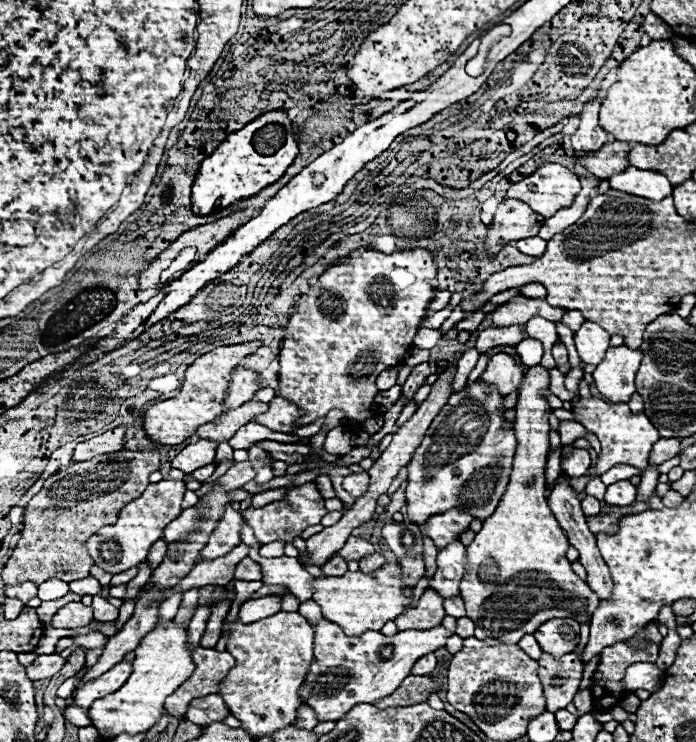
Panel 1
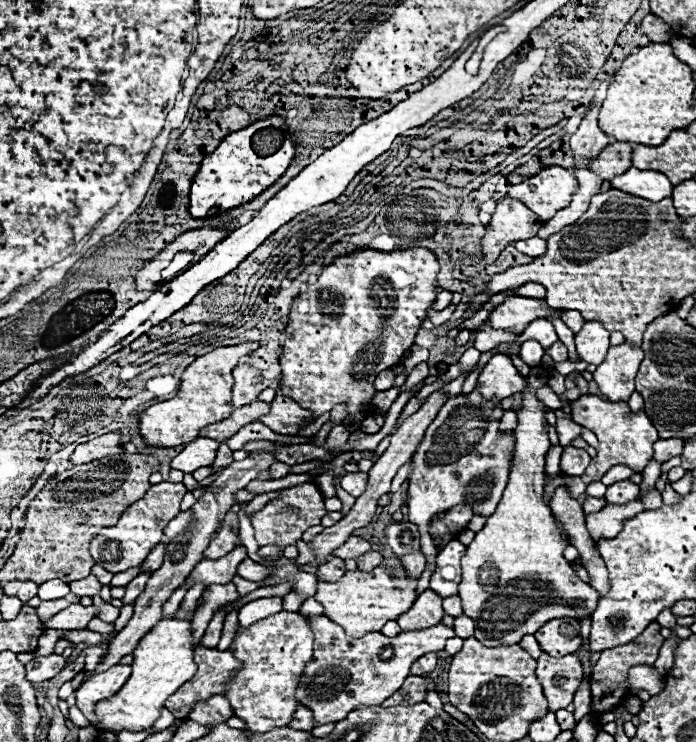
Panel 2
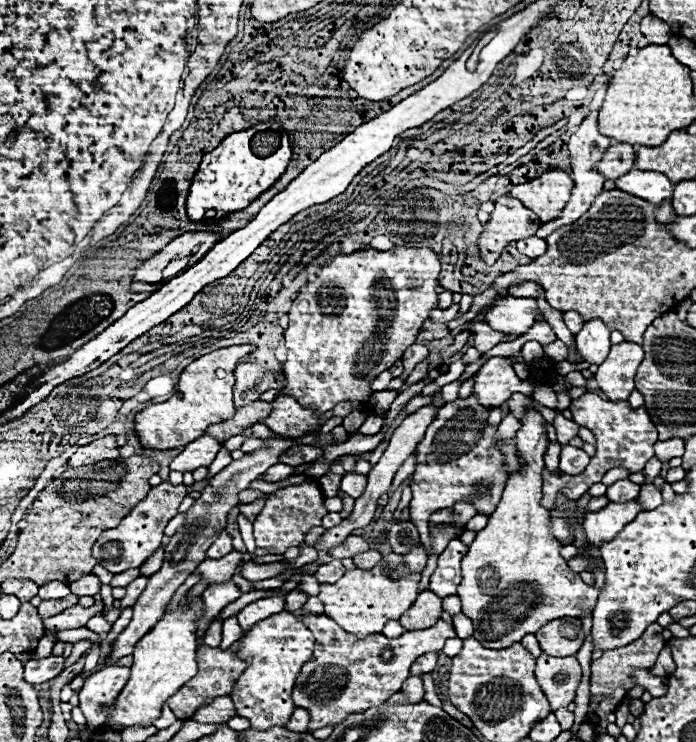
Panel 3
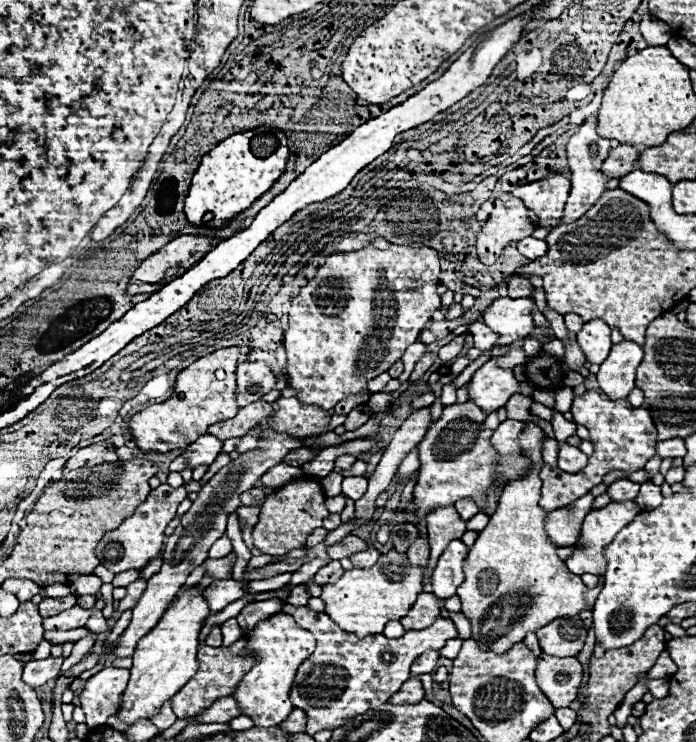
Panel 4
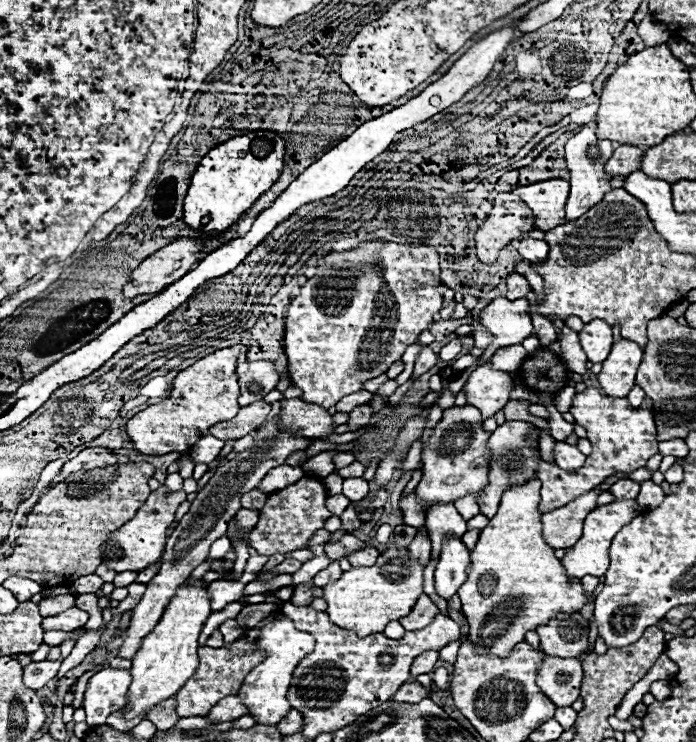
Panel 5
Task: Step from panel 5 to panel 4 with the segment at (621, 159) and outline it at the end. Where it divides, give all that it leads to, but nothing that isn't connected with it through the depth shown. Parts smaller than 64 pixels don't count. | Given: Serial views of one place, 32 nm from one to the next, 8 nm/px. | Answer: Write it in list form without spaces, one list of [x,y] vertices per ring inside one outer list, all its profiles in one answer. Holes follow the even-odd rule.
[[[618,144],[610,148],[608,158],[602,162],[602,174],[608,178],[620,178],[626,176],[630,170],[634,170],[634,164],[638,162],[638,148],[630,144]]]

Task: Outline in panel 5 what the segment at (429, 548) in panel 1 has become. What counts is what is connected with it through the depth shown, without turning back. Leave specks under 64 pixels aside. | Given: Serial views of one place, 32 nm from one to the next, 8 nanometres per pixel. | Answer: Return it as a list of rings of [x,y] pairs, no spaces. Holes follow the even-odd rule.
[[[464,404],[464,406],[452,406],[444,410],[442,420],[434,426],[428,442],[422,444],[422,478],[416,486],[416,496],[424,502],[424,510],[432,508],[434,504],[452,504],[458,498],[464,498],[466,494],[474,494],[476,498],[482,496],[482,490],[488,486],[488,474],[490,474],[490,450],[486,446],[490,438],[490,432],[482,430],[482,414],[476,406]]]

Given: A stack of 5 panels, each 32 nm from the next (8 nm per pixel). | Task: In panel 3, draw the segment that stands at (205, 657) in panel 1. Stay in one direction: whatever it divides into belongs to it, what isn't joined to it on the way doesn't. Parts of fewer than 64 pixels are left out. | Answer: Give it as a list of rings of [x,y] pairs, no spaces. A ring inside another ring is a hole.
[[[204,644],[198,646],[196,650],[196,662],[198,662],[198,674],[186,682],[174,696],[170,696],[166,700],[166,704],[170,706],[170,710],[176,714],[176,718],[180,720],[188,720],[190,714],[194,714],[194,708],[202,706],[202,704],[208,704],[214,696],[226,696],[230,694],[230,688],[232,684],[236,682],[236,678],[246,670],[246,662],[242,662],[238,656],[236,656],[236,650],[238,646],[232,644],[228,650],[220,650],[220,648],[208,648]]]

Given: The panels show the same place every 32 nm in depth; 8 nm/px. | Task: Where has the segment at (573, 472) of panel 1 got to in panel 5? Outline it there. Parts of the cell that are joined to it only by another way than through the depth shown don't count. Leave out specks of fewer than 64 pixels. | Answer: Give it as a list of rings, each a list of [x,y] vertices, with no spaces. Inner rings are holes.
[[[556,442],[554,458],[556,466],[560,466],[562,470],[580,470],[586,464],[586,456],[576,446],[570,446],[566,442]]]

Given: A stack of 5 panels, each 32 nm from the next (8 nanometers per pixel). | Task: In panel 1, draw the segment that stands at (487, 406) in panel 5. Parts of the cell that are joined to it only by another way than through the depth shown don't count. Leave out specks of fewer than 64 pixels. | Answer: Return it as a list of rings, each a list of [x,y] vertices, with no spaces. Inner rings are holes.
[[[500,352],[500,354],[490,358],[488,368],[482,374],[482,380],[488,382],[488,384],[498,386],[498,392],[502,396],[508,396],[510,392],[520,388],[522,376],[524,376],[522,364],[518,364],[512,354]]]

